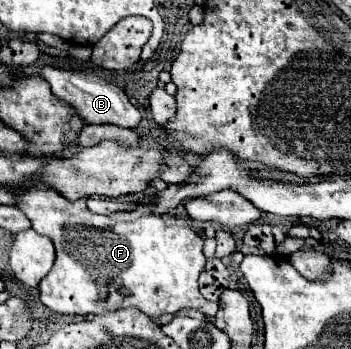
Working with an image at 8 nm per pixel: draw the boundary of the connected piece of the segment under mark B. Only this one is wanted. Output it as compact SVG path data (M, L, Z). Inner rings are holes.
M42 67L42 77L50 83L54 97L70 105L86 125L116 125L122 129L136 129L140 123L140 111L130 103L124 91L114 83L106 83L94 73Z

